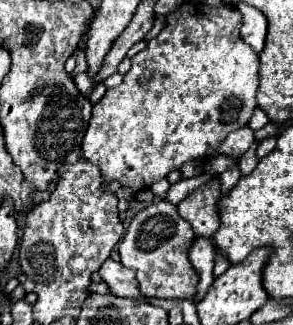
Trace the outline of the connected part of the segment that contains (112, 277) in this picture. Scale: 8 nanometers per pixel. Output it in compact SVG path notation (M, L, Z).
M106 259L106 263L100 267L100 275L104 283L108 285L110 293L122 299L134 299L146 303L146 295L140 293L138 281L136 281L136 271L124 267L122 263L116 263L112 259Z

